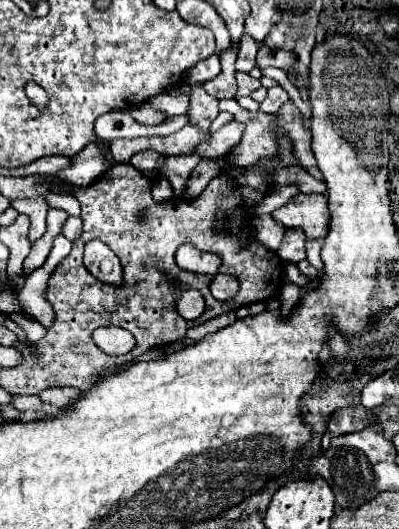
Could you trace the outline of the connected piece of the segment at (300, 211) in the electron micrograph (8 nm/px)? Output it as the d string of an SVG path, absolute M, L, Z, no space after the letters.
M298 193L286 205L272 213L272 219L284 227L300 227L308 239L324 239L330 223L326 199L318 193Z

